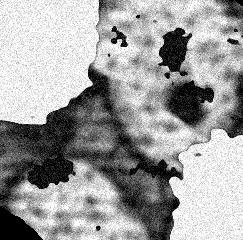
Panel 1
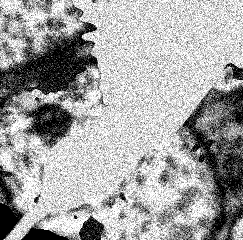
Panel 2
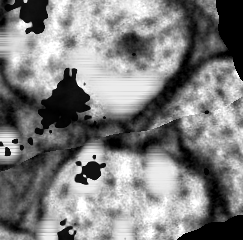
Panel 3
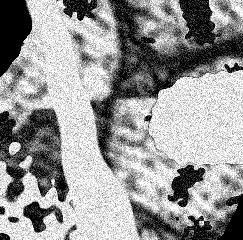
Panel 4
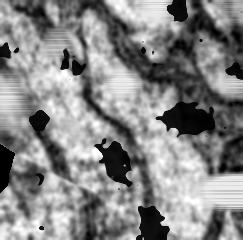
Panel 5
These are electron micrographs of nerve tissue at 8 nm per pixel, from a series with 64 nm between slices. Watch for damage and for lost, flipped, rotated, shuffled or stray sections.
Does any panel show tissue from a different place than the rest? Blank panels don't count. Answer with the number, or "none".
5

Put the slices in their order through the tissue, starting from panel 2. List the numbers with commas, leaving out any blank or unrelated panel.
2, 1, 3, 4

